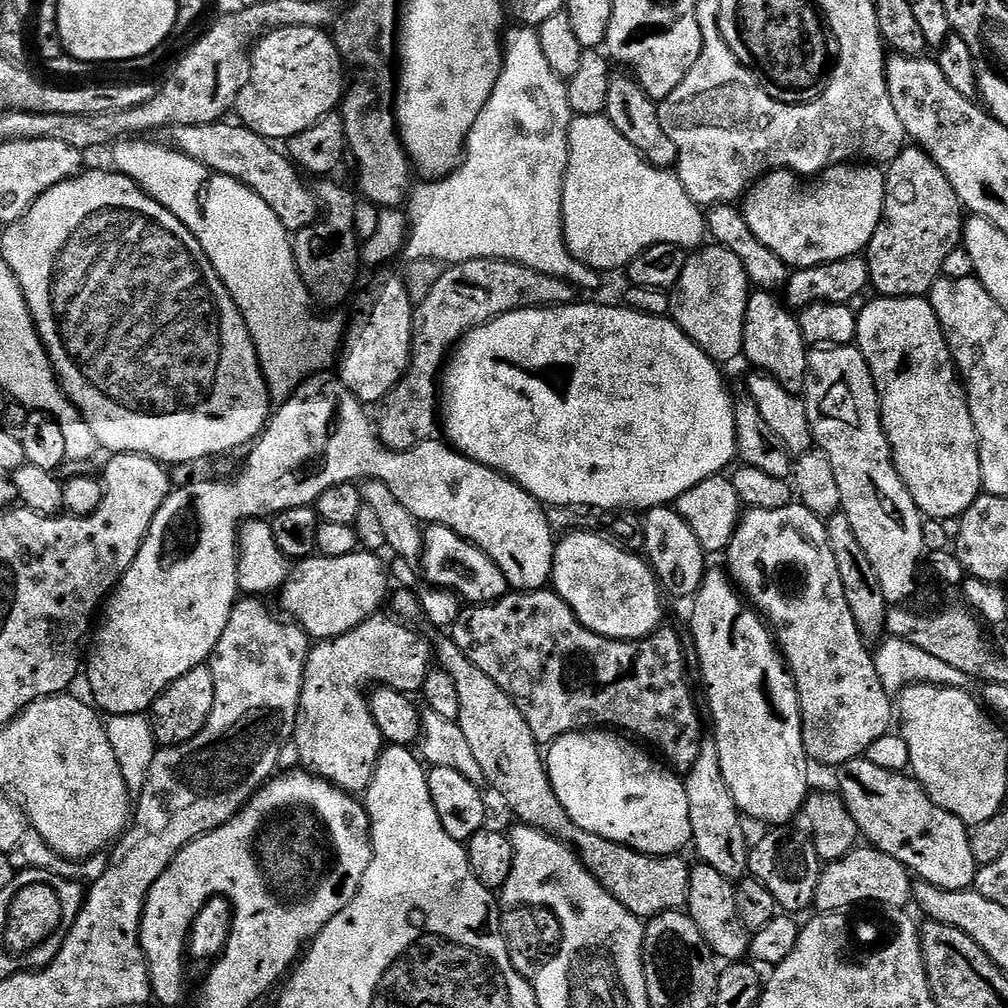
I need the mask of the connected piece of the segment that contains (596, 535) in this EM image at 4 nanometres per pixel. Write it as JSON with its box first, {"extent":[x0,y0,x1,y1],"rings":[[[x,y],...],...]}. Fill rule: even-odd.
{"extent":[550,530,665,640],"rings":[[[573,530],[556,540],[550,584],[560,595],[562,602],[570,606],[578,622],[582,622],[586,630],[599,636],[605,636],[611,640],[641,640],[651,636],[665,623],[663,622],[665,597],[662,595],[662,589],[655,574],[652,573],[652,565],[643,555],[628,552],[615,540],[608,539],[599,531]]]}

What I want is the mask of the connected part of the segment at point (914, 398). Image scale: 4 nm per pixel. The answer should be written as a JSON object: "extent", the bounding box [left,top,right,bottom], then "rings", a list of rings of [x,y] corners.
{"extent":[854,296,982,522],"rings":[[[886,296],[869,299],[866,310],[859,312],[856,317],[856,339],[854,344],[866,358],[868,368],[872,372],[872,377],[876,383],[876,393],[880,395],[880,419],[884,422],[884,433],[888,436],[888,445],[892,447],[892,463],[895,464],[906,490],[910,490],[910,498],[914,498],[917,508],[929,521],[943,522],[963,516],[964,511],[982,495],[980,451],[976,441],[974,418],[970,418],[968,394],[965,392],[964,385],[956,371],[956,363],[952,361],[944,331],[932,309],[931,299],[922,296]]]}

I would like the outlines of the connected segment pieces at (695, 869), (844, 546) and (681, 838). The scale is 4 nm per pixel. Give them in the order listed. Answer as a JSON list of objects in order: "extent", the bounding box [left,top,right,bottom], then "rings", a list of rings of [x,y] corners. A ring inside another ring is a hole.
[{"extent":[686,862,750,962],"rings":[[[699,862],[691,865],[686,911],[694,922],[694,926],[698,926],[713,957],[720,962],[740,962],[750,952],[750,933],[742,926],[738,918],[738,906],[734,903],[735,893],[735,883],[727,880],[722,874],[718,874],[714,866]]]},{"extent":[826,510,890,641],"rings":[[[836,510],[832,517],[827,517],[826,527],[830,551],[834,554],[834,562],[838,562],[838,574],[842,576],[842,590],[846,594],[850,614],[854,614],[854,622],[865,641],[879,641],[885,635],[884,619],[890,605],[882,594],[882,586],[878,586],[878,574],[874,574],[874,566],[870,566],[858,538],[854,538],[854,526],[850,526],[850,518],[846,518],[842,510]]]},{"extent":[546,730,692,856],"rings":[[[581,730],[558,738],[546,748],[546,767],[552,789],[554,794],[558,794],[558,802],[562,802],[568,816],[582,830],[598,834],[610,842],[625,844],[647,856],[677,855],[684,850],[680,848],[689,847],[692,839],[690,802],[686,802],[684,781],[659,759],[651,760],[643,752],[643,747],[635,746],[640,747],[627,735],[612,730]]]}]

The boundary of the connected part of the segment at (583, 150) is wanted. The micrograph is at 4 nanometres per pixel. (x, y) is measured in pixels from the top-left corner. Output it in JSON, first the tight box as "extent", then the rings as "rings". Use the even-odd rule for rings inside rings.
{"extent":[562,114,706,274],"rings":[[[604,114],[575,117],[568,128],[568,169],[564,175],[562,210],[566,246],[576,260],[601,274],[615,268],[627,269],[632,260],[650,246],[673,244],[685,250],[695,250],[706,240],[705,213],[701,205],[686,194],[680,177],[675,171],[655,168],[645,162],[642,154],[638,154],[638,150],[614,130]]]}

